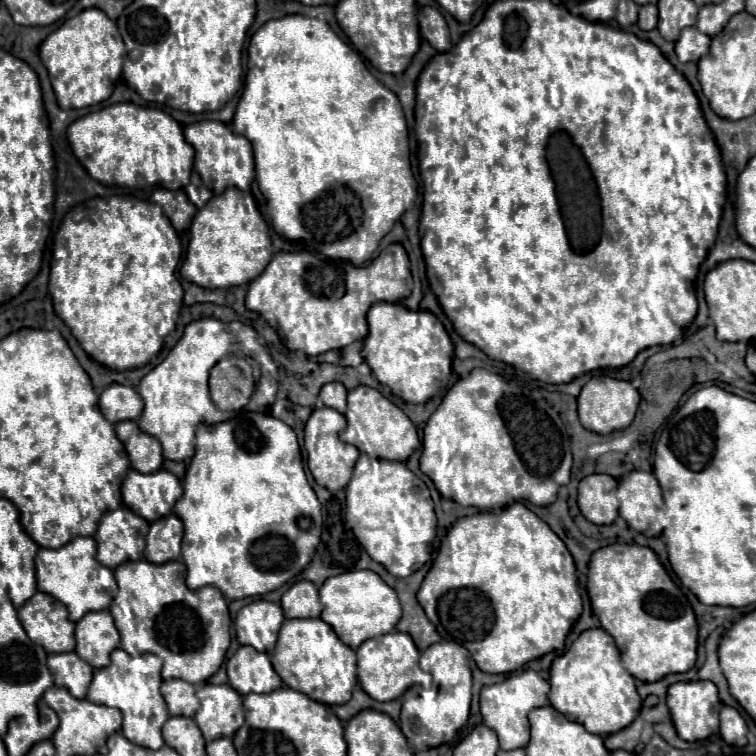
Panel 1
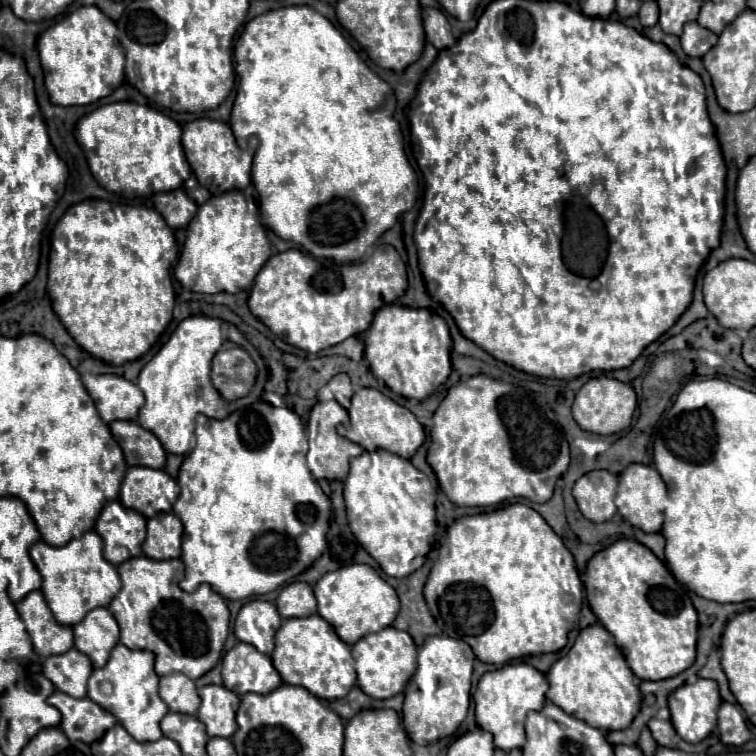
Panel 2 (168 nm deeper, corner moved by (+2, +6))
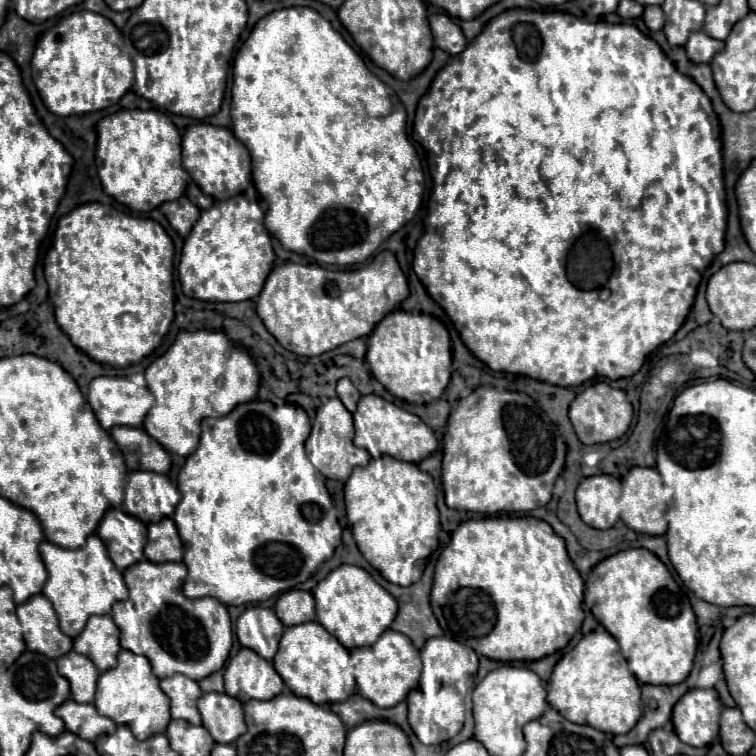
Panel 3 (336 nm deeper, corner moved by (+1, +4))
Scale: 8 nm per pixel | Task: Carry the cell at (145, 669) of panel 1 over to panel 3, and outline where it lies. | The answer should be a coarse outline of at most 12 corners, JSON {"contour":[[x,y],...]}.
{"contour":[[121,650],[95,708],[139,736],[165,732],[169,700],[145,656]]}

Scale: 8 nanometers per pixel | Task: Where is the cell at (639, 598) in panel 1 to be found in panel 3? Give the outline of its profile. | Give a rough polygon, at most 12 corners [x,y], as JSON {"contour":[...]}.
{"contour":[[645,548],[593,566],[585,604],[641,684],[681,684],[698,626]]}

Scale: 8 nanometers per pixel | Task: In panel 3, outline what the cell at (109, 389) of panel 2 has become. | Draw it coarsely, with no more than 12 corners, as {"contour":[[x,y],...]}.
{"contour":[[143,373],[99,376],[83,389],[99,424],[143,424],[153,406]]}

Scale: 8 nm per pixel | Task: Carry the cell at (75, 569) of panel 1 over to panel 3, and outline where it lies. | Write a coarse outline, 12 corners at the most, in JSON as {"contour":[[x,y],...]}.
{"contour":[[97,534],[77,550],[43,540],[43,594],[75,638],[127,600]]}

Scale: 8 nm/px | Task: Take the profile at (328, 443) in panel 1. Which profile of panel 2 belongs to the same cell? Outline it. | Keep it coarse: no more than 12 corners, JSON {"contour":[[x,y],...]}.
{"contour":[[318,402],[308,420],[306,454],[314,478],[346,480],[364,452],[336,432],[348,412]]}

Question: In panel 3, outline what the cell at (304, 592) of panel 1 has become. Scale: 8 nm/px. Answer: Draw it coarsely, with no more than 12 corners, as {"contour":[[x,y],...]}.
{"contour":[[287,590],[275,612],[285,626],[315,620],[311,592]]}

